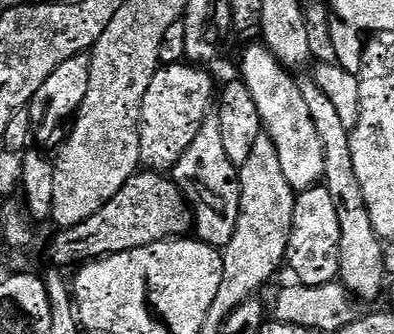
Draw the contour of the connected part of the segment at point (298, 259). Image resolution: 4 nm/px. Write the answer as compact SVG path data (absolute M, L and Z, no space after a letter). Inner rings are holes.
M314 186L296 193L297 201L291 222L291 242L287 246L287 268L307 286L332 284L341 275L339 270L339 213L329 191Z

